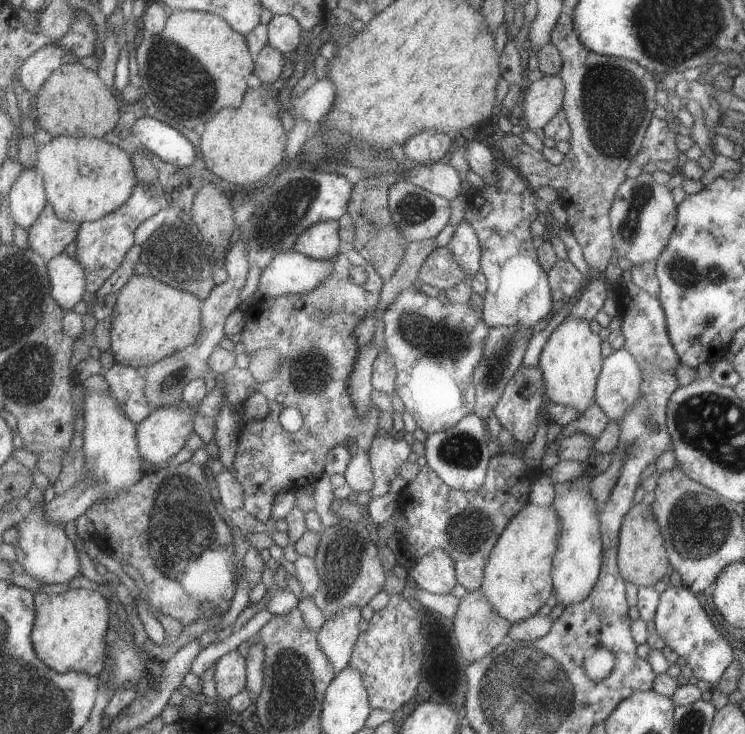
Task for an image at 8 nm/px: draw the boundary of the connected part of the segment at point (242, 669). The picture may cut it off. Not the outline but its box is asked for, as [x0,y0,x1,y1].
[215,650,249,702]

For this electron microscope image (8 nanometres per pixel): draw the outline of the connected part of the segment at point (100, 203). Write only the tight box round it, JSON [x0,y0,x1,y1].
[39,137,140,223]

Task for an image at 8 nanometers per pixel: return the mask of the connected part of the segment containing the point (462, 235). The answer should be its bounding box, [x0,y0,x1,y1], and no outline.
[447,220,482,282]

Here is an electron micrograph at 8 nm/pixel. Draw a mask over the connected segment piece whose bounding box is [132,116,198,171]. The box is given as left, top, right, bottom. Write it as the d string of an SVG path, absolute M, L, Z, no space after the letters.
M143 117L135 123L132 130L132 138L160 156L171 169L185 171L198 160L194 142L178 128L162 120Z

